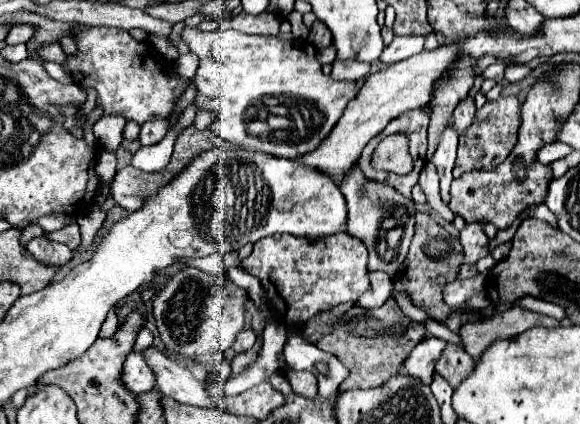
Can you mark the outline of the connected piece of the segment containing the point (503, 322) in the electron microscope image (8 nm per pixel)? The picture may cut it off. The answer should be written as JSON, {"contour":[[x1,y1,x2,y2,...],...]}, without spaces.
{"contour":[[512,306,510,310,502,314,494,314,492,318,486,318,482,322,468,322,462,326,462,340,466,346,466,352,478,360,488,346,492,346,496,340,510,340,518,336,520,332,534,328,534,326,544,326,544,328,556,328,560,326,558,320,520,308]]}

